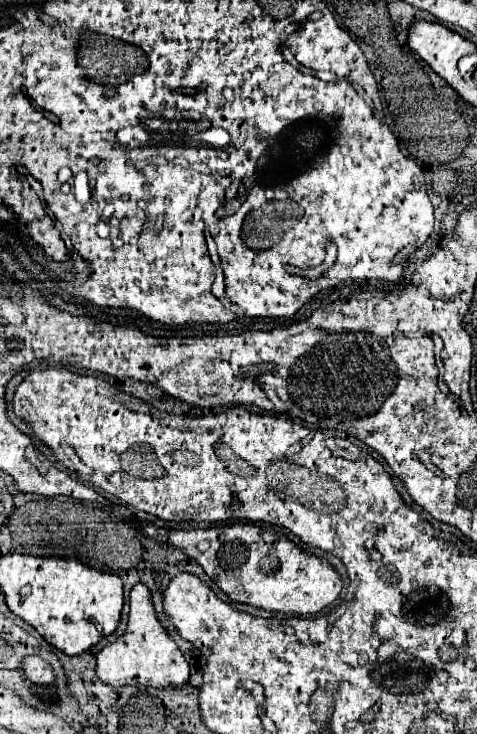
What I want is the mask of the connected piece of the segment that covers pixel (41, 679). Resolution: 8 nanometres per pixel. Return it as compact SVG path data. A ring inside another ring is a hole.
M26 656L20 662L20 670L34 684L52 684L54 682L54 670L40 656Z

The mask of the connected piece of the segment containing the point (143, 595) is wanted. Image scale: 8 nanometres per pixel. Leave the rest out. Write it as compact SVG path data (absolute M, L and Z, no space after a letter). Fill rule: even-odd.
M136 584L130 592L130 618L128 628L122 638L106 646L96 656L98 678L110 688L118 690L122 686L154 686L154 688L176 688L188 682L190 668L184 660L184 654L176 642L166 634L164 626L156 618L150 590L144 584Z

